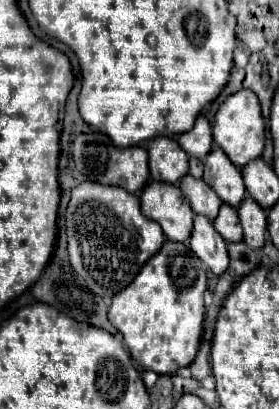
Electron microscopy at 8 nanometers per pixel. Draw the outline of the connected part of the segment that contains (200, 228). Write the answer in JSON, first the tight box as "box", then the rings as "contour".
{"box":[189,215,229,275],"contour":[[[195,215],[195,227],[189,239],[191,251],[215,273],[223,275],[227,265],[229,265],[229,255],[227,255],[227,243],[217,235],[213,223],[205,219],[203,215]]]}

